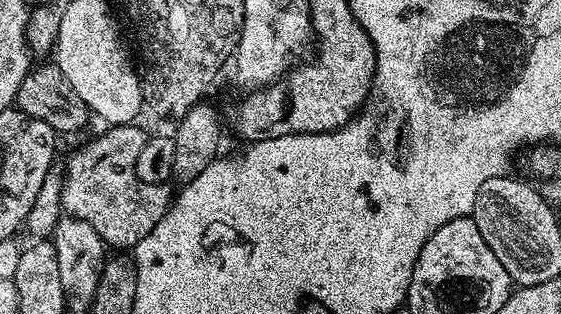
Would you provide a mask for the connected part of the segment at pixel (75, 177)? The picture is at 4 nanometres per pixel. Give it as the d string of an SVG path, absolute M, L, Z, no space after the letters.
M133 122L105 127L101 136L74 149L68 165L62 168L61 209L94 226L105 245L109 249L116 248L112 250L135 249L136 244L162 222L174 199L168 184L151 184L138 178L136 163L146 139L146 132L138 125Z

